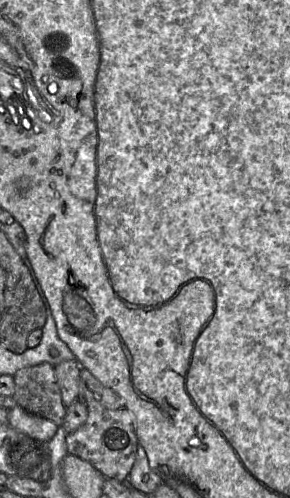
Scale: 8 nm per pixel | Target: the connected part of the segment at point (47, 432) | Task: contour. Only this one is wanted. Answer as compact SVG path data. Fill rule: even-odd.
M19 405L7 410L10 425L31 438L48 442L57 431L58 426L54 422L32 414Z

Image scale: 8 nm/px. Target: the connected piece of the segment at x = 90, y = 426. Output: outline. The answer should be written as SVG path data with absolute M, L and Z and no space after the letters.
M87 402L87 406L86 422L66 436L68 453L88 461L105 478L125 482L136 460L139 442L134 417L126 408L110 410L100 405L99 402Z

